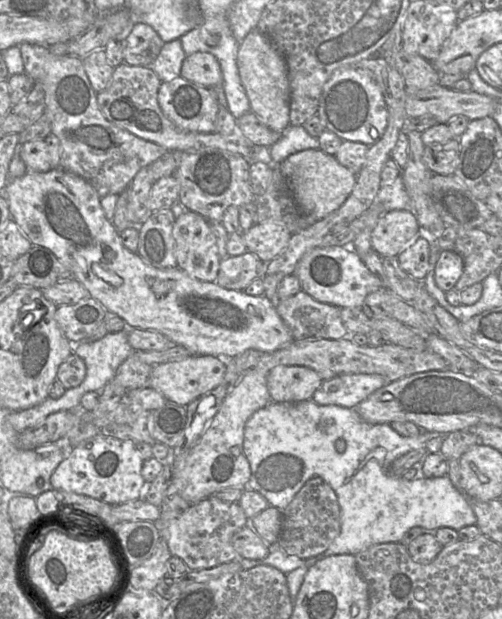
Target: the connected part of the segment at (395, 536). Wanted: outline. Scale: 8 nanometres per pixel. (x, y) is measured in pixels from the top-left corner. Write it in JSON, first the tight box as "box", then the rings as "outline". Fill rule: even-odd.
{"box":[244,399,477,562],"outline":[[[311,399],[300,401],[297,403],[278,403],[271,401],[265,407],[256,411],[246,422],[244,429],[244,454],[250,464],[251,477],[248,481],[250,489],[253,489],[262,494],[270,506],[276,507],[280,511],[283,511],[293,500],[295,495],[304,486],[304,484],[314,477],[321,477],[324,479],[335,491],[338,503],[340,507],[340,533],[330,544],[327,550],[317,556],[314,556],[316,562],[331,555],[337,554],[352,554],[356,555],[367,548],[380,543],[387,542],[400,542],[404,534],[413,527],[421,527],[427,530],[437,530],[442,527],[452,528],[456,531],[466,526],[476,525],[477,518],[471,507],[468,498],[459,490],[457,490],[447,475],[437,478],[421,478],[418,480],[407,480],[403,477],[395,477],[390,475],[389,467],[392,462],[399,456],[415,449],[425,448],[428,453],[440,453],[440,449],[446,435],[432,434],[430,432],[421,431],[419,435],[415,437],[406,437],[396,432],[390,424],[371,424],[364,421],[355,408],[346,408],[338,405],[319,405]],[[326,421],[326,429],[321,431],[319,429],[319,423]],[[338,439],[345,440],[346,449],[343,452],[338,452],[335,449],[335,443]]]}

